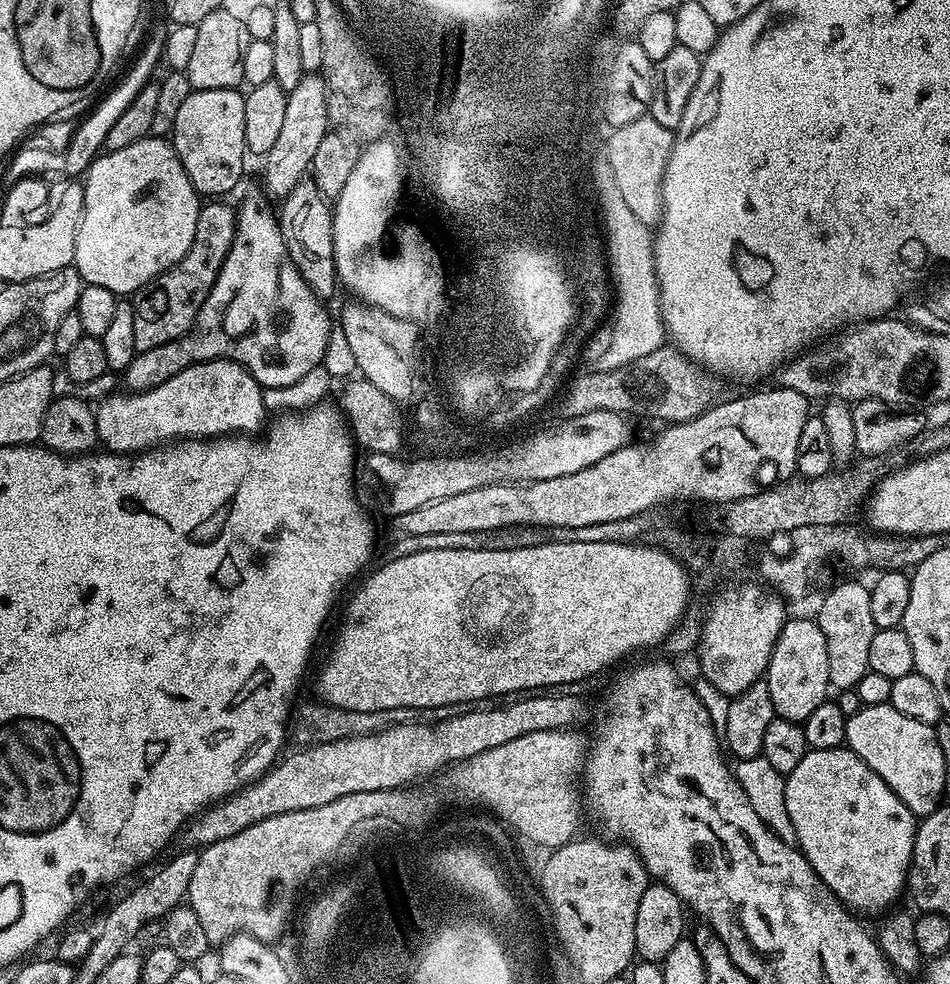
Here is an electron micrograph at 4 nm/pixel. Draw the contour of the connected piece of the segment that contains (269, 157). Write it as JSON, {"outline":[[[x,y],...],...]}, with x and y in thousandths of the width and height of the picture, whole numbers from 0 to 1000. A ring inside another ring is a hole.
{"outline":[[[321,75],[318,83],[314,83],[314,87],[303,95],[301,117],[293,136],[293,144],[288,144],[288,149],[276,161],[279,191],[277,194],[283,200],[303,199],[305,193],[309,193],[309,189],[314,189],[314,185],[325,178],[335,147],[347,133],[345,109],[343,108],[344,99],[345,92],[341,86],[340,76],[337,75]]]}

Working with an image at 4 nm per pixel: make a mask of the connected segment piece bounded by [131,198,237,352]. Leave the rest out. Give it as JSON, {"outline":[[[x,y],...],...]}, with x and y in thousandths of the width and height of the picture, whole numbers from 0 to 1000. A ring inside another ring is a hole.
{"outline":[[[227,201],[212,210],[200,254],[196,254],[196,258],[183,270],[154,287],[138,302],[141,315],[141,352],[144,358],[162,356],[162,352],[171,352],[175,348],[183,348],[188,341],[195,341],[208,323],[213,307],[217,307],[242,258],[242,252],[248,245],[249,212],[236,206],[240,205]]]}

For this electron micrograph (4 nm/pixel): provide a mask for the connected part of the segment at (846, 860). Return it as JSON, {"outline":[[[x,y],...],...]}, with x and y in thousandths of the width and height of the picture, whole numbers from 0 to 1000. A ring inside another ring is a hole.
{"outline":[[[892,758],[875,760],[874,762],[861,762],[860,760],[852,762],[844,770],[844,774],[840,774],[840,778],[836,778],[836,783],[828,786],[825,802],[827,803],[827,827],[832,827],[832,835],[838,845],[840,861],[853,876],[853,880],[859,886],[859,891],[880,910],[881,915],[888,918],[889,923],[898,928],[934,928],[942,920],[939,918],[946,913],[947,907],[949,911],[956,897],[956,881],[960,875],[964,838],[966,836],[965,830],[961,829],[960,824],[947,814],[945,807],[941,807],[941,803],[937,803],[937,799],[933,799],[933,795],[928,795],[928,791],[924,791],[924,787],[920,787],[920,783],[916,783],[916,778],[912,778],[912,774],[907,774],[907,770],[903,770],[903,766],[899,766]]]}

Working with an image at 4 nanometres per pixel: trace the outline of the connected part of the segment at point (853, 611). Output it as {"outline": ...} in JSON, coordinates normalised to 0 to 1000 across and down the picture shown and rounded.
{"outline":[[[893,589],[889,593],[880,593],[867,606],[867,611],[863,614],[863,623],[857,626],[860,634],[863,635],[865,644],[869,644],[869,665],[874,673],[873,696],[877,700],[900,699],[902,693],[914,683],[916,673],[916,651],[920,649],[920,644],[924,641],[920,632],[920,624],[916,624],[916,598],[913,592],[900,593]]]}

